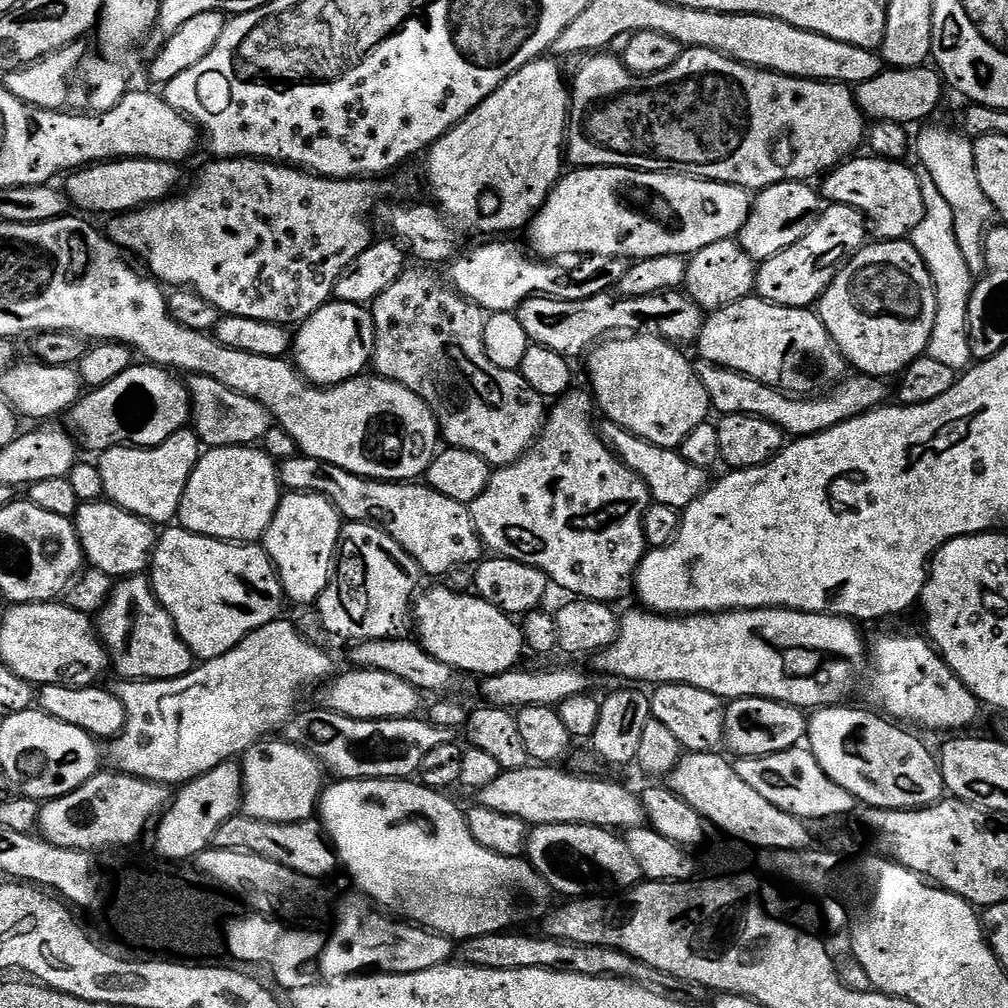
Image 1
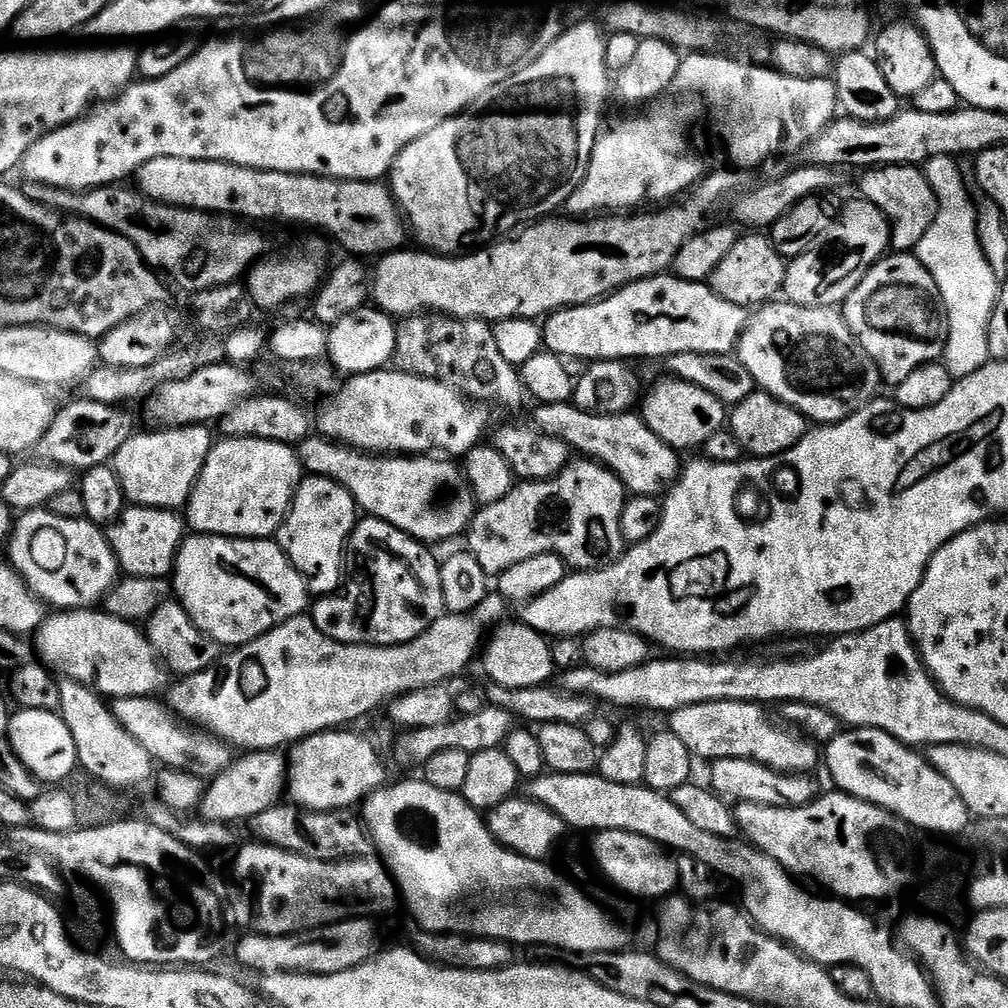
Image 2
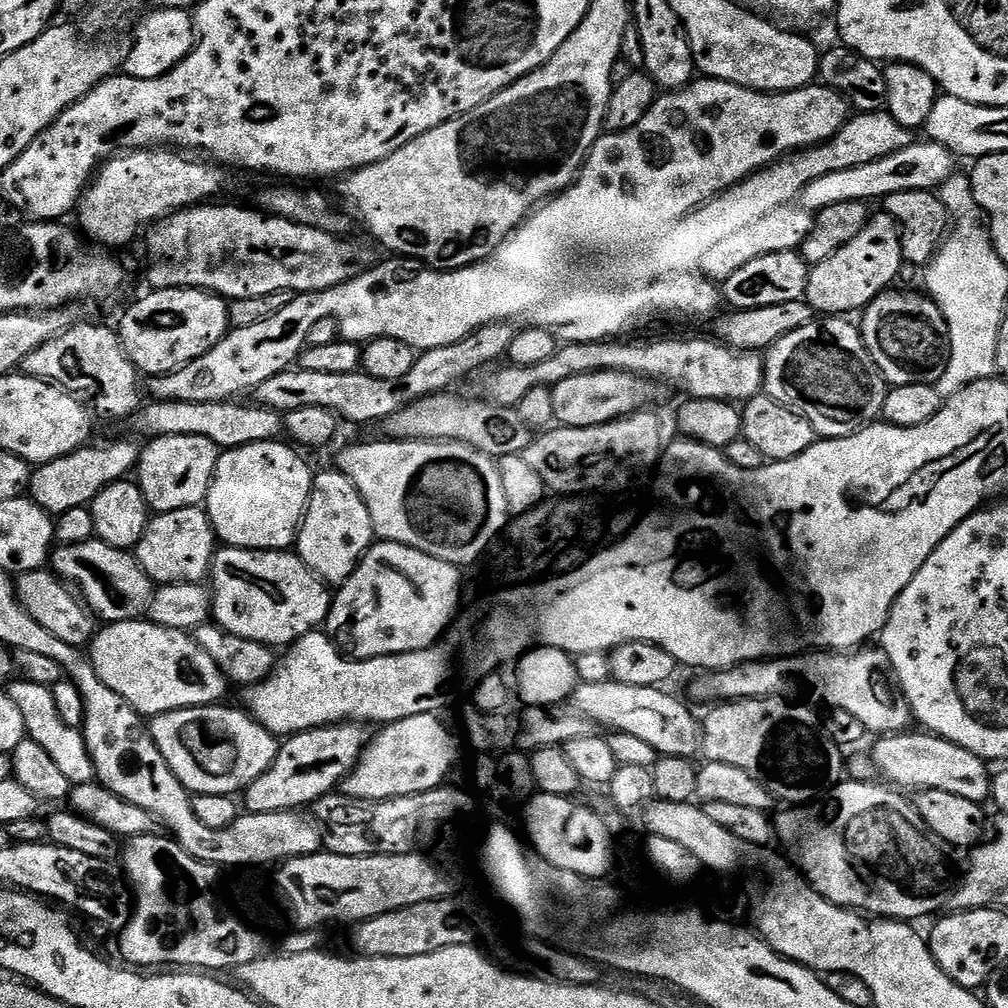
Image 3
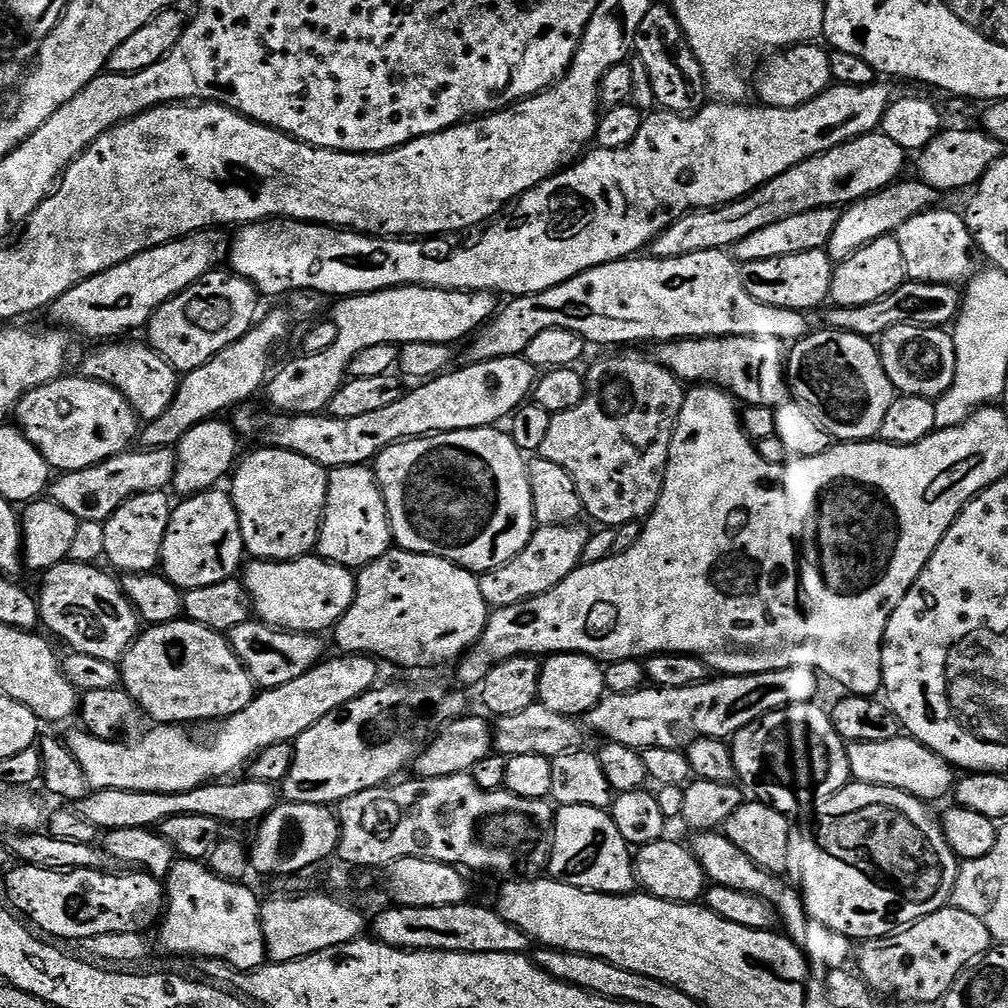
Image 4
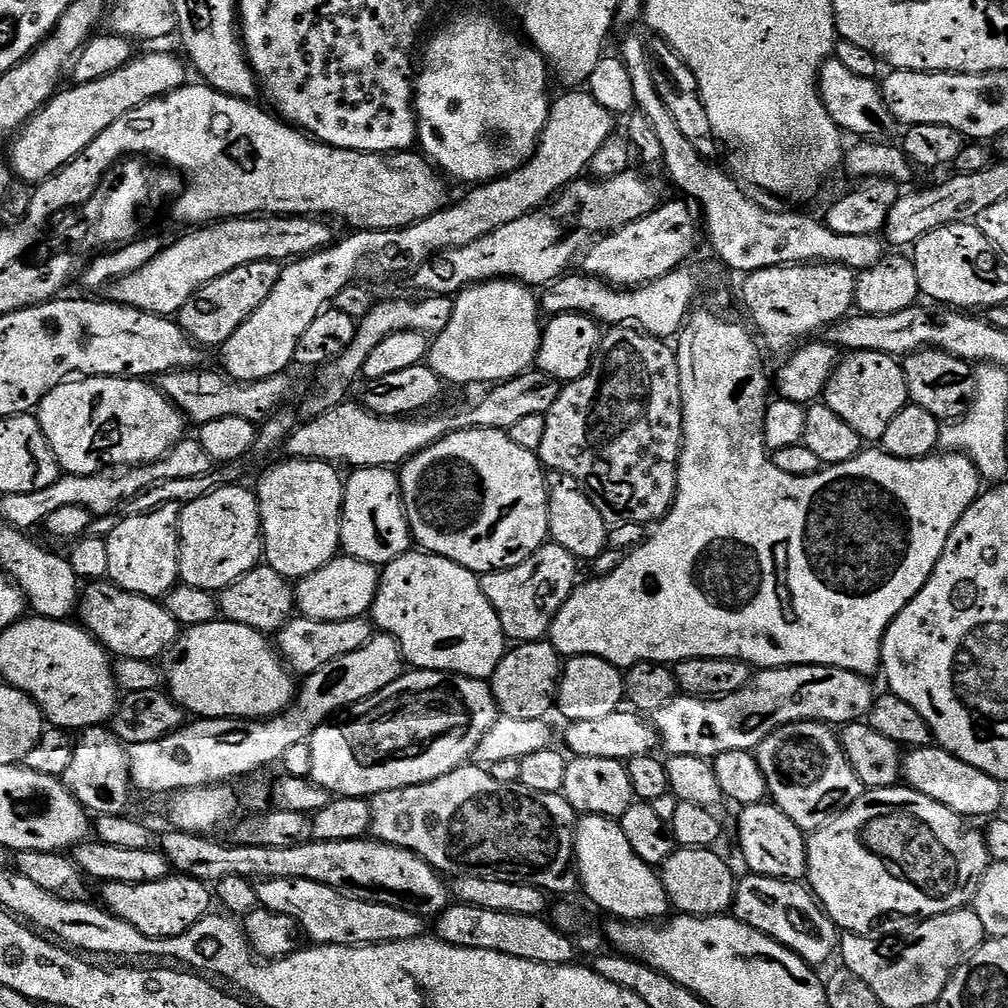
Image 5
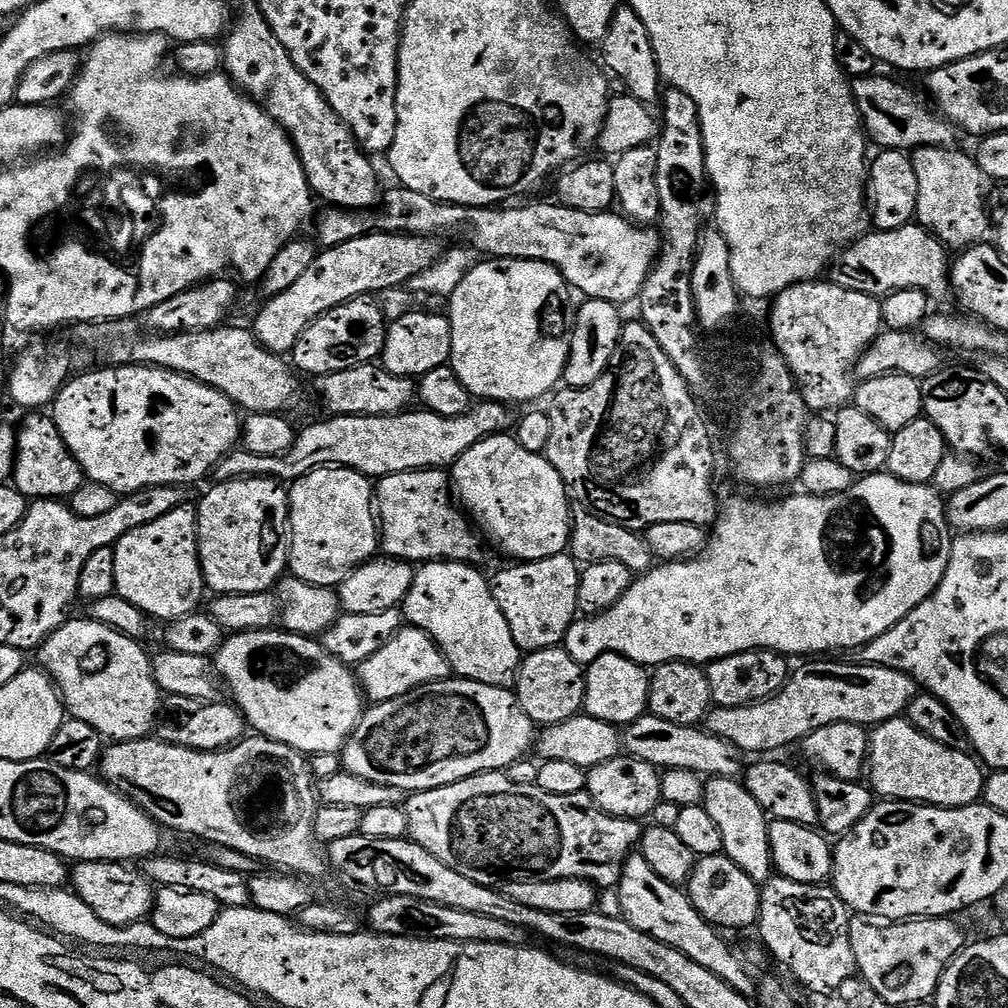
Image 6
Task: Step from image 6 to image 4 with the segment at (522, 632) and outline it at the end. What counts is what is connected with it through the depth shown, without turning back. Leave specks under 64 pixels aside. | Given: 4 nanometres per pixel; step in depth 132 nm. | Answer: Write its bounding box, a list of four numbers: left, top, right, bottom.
[479,522,588,609]

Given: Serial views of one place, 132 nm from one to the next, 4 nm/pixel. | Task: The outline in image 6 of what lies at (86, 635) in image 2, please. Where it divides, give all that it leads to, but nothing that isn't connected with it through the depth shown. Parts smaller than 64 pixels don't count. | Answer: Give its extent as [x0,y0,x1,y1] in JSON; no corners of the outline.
[214,630,366,754]

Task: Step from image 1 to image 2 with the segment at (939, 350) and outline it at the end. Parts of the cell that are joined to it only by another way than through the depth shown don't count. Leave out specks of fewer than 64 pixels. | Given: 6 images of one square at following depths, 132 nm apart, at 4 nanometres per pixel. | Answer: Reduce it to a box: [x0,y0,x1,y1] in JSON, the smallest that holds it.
[914,156,1001,381]

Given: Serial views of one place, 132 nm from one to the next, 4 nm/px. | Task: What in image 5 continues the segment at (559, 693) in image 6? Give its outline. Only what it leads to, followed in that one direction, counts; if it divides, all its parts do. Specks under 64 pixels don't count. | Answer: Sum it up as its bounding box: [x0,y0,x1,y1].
[488,641,562,721]

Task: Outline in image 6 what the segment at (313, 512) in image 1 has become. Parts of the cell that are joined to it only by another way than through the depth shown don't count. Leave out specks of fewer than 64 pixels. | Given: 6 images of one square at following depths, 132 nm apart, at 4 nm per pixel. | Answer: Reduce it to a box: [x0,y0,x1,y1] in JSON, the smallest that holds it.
[374,468,481,566]

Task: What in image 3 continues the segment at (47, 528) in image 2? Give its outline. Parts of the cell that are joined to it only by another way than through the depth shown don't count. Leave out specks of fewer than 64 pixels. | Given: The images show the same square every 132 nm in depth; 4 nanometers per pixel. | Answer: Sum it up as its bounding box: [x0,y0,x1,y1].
[50,538,154,624]

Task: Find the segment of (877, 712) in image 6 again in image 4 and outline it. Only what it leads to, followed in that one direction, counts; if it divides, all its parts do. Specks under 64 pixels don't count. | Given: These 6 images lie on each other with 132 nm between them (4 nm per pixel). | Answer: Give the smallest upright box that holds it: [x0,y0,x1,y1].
[582,668,821,748]

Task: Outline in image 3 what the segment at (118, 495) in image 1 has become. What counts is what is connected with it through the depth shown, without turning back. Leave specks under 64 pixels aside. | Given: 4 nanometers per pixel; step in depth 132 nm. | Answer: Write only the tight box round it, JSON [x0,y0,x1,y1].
[138,434,221,513]

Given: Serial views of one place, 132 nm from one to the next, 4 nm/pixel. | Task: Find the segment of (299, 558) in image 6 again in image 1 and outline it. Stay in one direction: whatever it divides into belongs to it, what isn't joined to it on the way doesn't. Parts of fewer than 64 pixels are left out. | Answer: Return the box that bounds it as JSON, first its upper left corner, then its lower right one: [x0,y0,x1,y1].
[178,447,281,542]

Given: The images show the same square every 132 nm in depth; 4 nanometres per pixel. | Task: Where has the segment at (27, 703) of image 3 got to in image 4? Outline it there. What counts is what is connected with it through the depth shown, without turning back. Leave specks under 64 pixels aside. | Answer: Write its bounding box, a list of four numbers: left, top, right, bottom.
[66,654,377,792]

